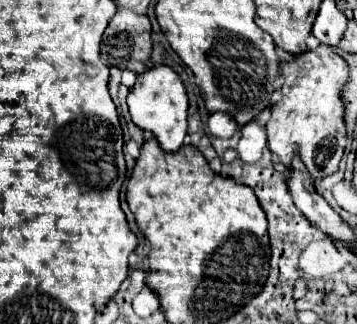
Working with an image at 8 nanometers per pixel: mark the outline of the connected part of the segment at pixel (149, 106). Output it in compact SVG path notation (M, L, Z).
M153 66L137 76L135 86L129 90L127 106L133 122L141 130L151 130L165 152L177 152L187 134L187 94L179 74L169 66Z

